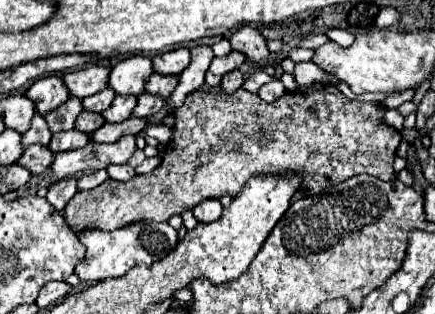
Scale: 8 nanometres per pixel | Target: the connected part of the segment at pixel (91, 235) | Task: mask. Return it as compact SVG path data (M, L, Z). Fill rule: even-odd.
M149 220L131 222L113 232L101 232L97 228L87 228L87 230L79 232L77 236L87 246L87 254L85 254L83 262L79 262L75 266L75 274L83 282L99 282L105 278L123 276L129 268L133 268L135 264L141 264L141 262L153 264L153 262L161 260L163 256L167 256L175 248L175 242L179 242L177 230L171 228L167 222L149 222Z

